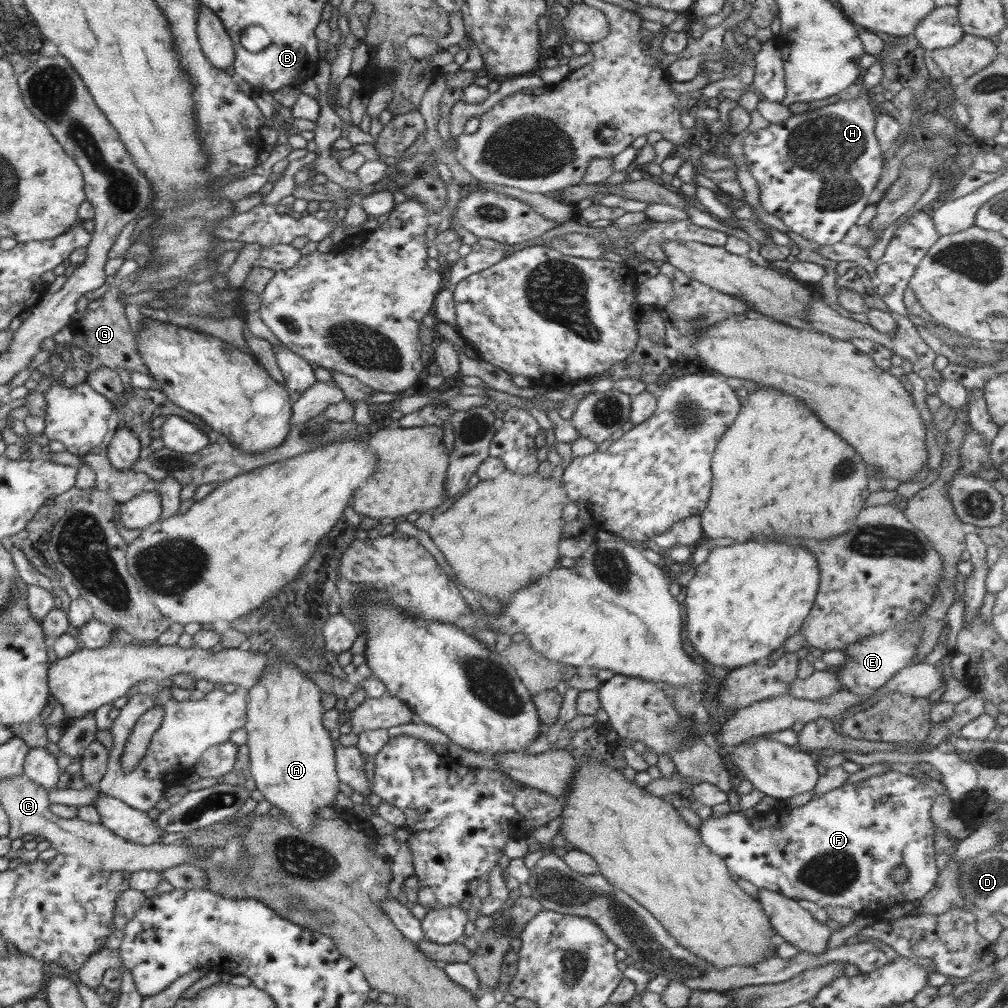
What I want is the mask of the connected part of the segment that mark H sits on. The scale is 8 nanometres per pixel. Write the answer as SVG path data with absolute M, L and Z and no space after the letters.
M862 95L857 98L848 98L847 100L832 102L830 105L809 110L802 114L792 115L780 124L763 123L762 125L753 127L753 132L744 138L744 161L747 163L752 176L757 180L758 188L760 189L760 206L762 206L768 214L780 218L790 231L800 234L800 236L803 236L811 242L815 242L818 246L826 246L840 242L850 228L857 226L856 221L860 214L862 214L864 208L869 205L870 193L879 183L881 174L883 173L885 165L882 163L882 160L884 154L882 150L880 150L880 143L875 135L877 115L872 108L872 102L869 100L869 96Z

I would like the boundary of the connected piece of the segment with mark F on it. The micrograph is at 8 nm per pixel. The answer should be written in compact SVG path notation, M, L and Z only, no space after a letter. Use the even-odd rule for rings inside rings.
M891 770L862 780L861 782L856 782L856 784L848 784L845 782L840 788L829 790L822 794L822 796L812 798L811 801L808 801L800 807L778 812L778 816L774 811L766 814L758 814L753 819L746 819L742 812L729 813L721 818L711 816L701 820L700 828L696 830L699 832L700 840L704 842L704 846L712 853L715 853L720 859L724 860L732 876L748 880L748 882L751 882L759 890L766 889L766 891L774 891L796 901L804 899L816 903L823 908L838 906L851 909L857 914L858 912L878 912L880 914L880 912L884 912L890 906L900 904L900 902L919 902L936 884L940 870L937 868L935 860L936 851L933 840L935 836L935 825L931 819L931 808L938 795L932 787L921 783L916 777ZM895 866L907 867L908 880L906 882L897 884L890 878L890 873L892 873L894 870L893 867Z

